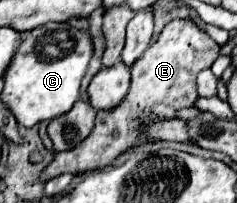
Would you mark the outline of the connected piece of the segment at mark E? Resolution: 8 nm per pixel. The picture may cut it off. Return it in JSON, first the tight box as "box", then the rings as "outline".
{"box":[41,18,221,182],"outline":[[[175,18],[171,20],[159,38],[149,44],[143,56],[131,66],[131,86],[127,96],[113,110],[99,110],[91,134],[75,148],[55,154],[53,162],[41,172],[41,182],[49,182],[61,174],[85,174],[91,170],[107,168],[125,154],[129,148],[139,146],[149,140],[141,124],[151,126],[159,120],[177,118],[181,108],[189,108],[199,100],[197,92],[197,74],[211,68],[217,60],[221,46],[197,26],[195,20]]]}

